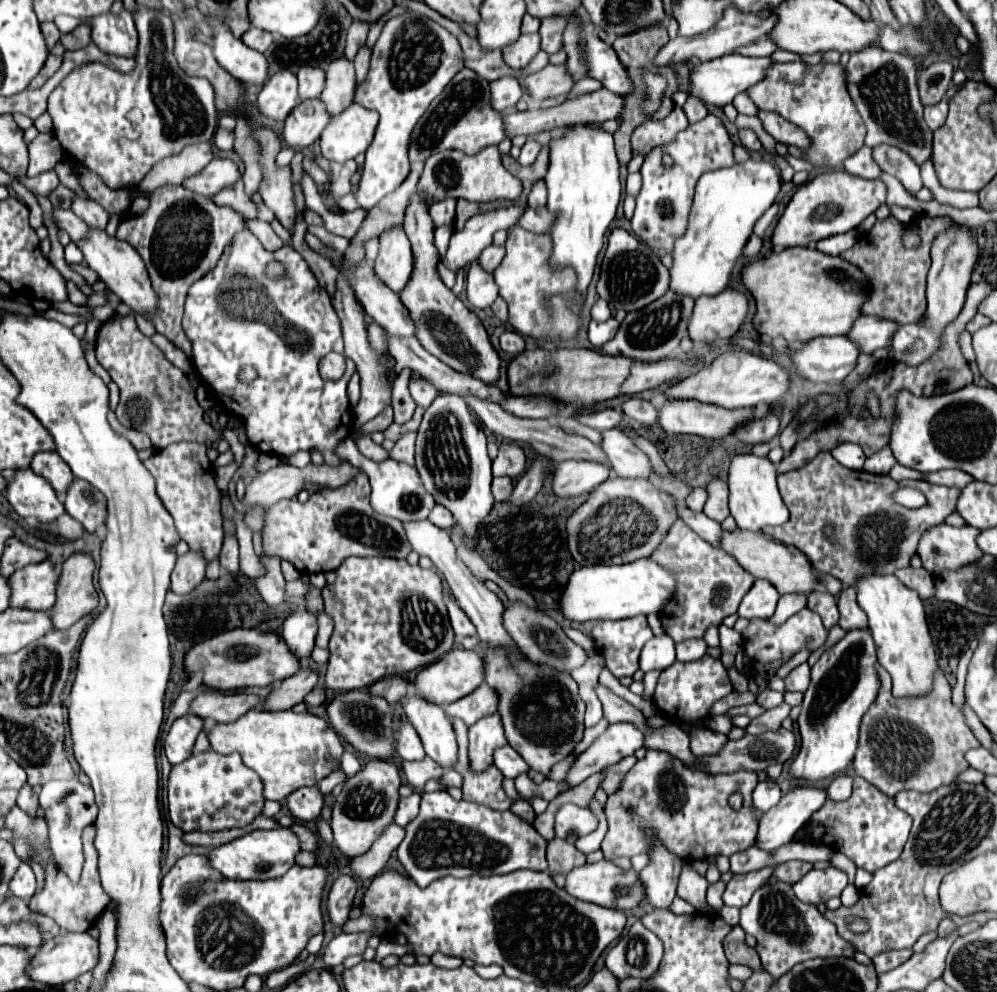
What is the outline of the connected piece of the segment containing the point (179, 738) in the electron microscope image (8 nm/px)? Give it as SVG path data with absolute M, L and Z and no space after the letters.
M186 713L172 723L164 739L164 751L170 765L178 765L192 755L192 747L200 731L202 731L202 719L192 713Z

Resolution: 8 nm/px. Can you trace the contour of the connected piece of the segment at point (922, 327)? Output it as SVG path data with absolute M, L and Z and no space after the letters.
M956 225L954 229L948 229L946 233L938 235L938 239L934 239L932 267L928 271L928 289L926 289L928 309L922 319L910 325L902 325L900 331L894 335L894 343L890 351L892 361L902 361L910 367L916 367L938 353L938 349L942 347L942 337L946 327L962 311L976 259L978 259L978 249L974 243L974 233L968 227Z

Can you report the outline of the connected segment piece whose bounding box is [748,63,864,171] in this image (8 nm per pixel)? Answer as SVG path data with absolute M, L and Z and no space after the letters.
M780 63L770 69L766 81L752 85L748 95L752 95L752 101L758 107L766 107L768 111L782 115L786 121L794 123L808 135L810 147L804 149L802 159L820 171L840 167L844 159L864 145L862 117L846 93L846 73L838 63L818 63L814 67L806 67L802 63Z

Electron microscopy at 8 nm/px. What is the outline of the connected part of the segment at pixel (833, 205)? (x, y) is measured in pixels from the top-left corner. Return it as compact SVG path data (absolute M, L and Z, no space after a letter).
M846 171L822 173L798 187L774 229L772 243L776 247L808 247L810 243L816 243L830 235L856 229L868 215L872 215L880 205L886 203L886 191L886 183L880 179L862 179Z

